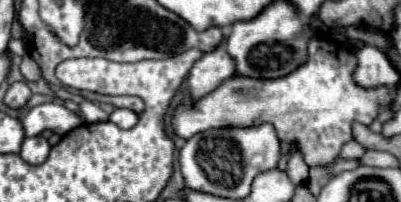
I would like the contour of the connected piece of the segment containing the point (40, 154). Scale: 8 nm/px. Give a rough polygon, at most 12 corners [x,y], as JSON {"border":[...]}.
{"border":[[27,137],[19,155],[29,165],[41,165],[51,145],[41,137]]}

